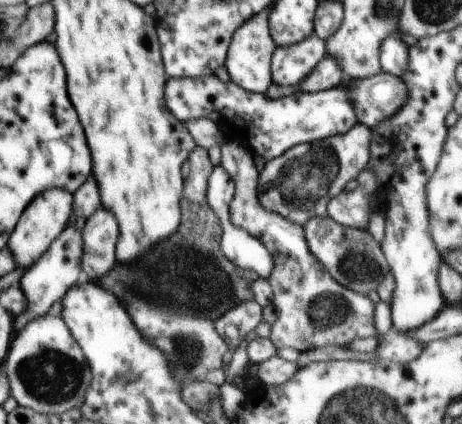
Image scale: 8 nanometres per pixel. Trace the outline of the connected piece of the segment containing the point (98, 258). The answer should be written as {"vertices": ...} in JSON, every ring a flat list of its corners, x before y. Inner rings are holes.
{"vertices":[[98,208,85,221,82,233,83,250,80,264,83,276,92,281,108,276,116,262,118,222,106,208],[104,274,104,276,102,276]]}

